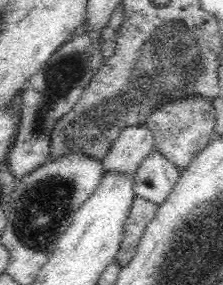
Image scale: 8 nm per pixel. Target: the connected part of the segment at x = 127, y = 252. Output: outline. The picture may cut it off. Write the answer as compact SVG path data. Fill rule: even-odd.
M136 197L133 200L129 217L127 217L124 238L121 249L115 255L115 261L124 267L137 251L137 246L147 229L147 226L156 217L158 204L145 198Z

